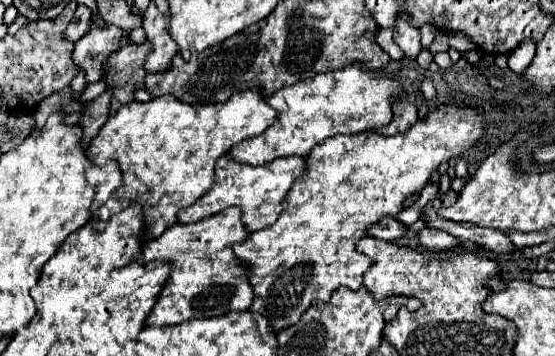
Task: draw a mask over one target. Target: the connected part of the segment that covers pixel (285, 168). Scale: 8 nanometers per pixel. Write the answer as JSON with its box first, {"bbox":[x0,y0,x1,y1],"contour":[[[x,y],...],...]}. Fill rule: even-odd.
{"bbox":[178,155,304,233],"contour":[[[224,155],[218,159],[218,165],[214,167],[214,171],[216,171],[214,189],[210,189],[210,193],[204,193],[194,205],[190,205],[190,209],[182,209],[182,213],[178,213],[178,221],[196,223],[200,219],[206,219],[210,215],[224,211],[226,207],[240,207],[246,231],[254,233],[272,225],[276,217],[280,215],[286,193],[290,191],[296,177],[304,173],[304,157],[280,157],[266,165],[252,167],[252,165],[236,163]]]}

